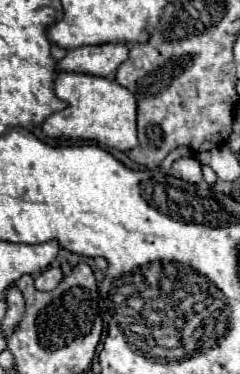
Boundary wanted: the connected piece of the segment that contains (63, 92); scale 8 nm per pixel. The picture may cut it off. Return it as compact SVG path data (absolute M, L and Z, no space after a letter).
M58 72L54 82L54 94L68 104L68 108L48 116L42 124L42 134L62 140L92 140L100 146L114 150L132 150L138 146L136 136L136 100L112 78L100 78L90 74Z

